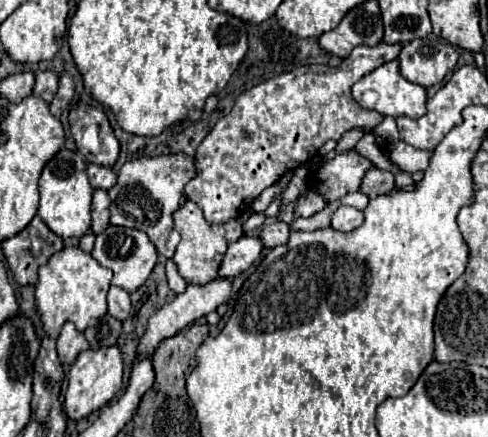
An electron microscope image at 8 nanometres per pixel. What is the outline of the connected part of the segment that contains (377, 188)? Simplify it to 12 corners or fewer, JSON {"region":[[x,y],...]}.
{"region":[[378,167],[366,171],[360,191],[370,199],[390,193],[392,171]]}

